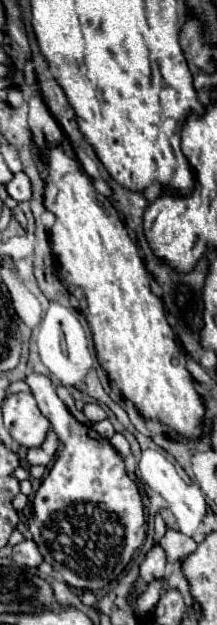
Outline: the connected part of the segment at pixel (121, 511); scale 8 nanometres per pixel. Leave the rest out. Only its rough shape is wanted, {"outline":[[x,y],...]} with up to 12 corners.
{"outline":[[46,375],[24,381],[60,439],[28,529],[98,591],[144,543],[142,495]]}

